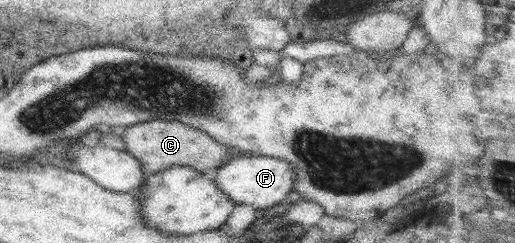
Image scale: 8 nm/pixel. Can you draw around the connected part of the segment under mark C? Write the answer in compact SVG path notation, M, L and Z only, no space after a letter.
M152 120L126 126L123 130L125 150L142 164L144 174L153 174L167 167L186 166L200 172L213 172L237 155L237 150L218 143L205 131L176 121Z

